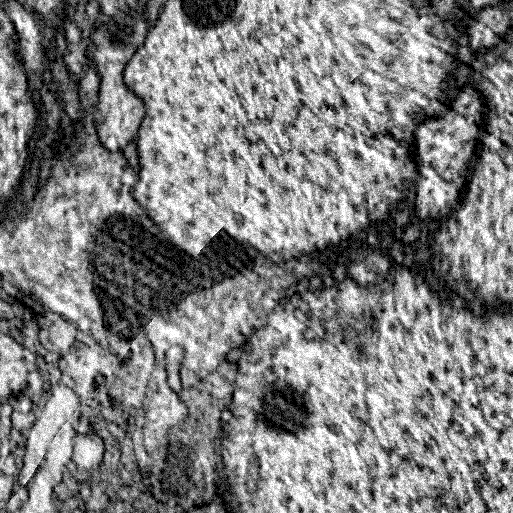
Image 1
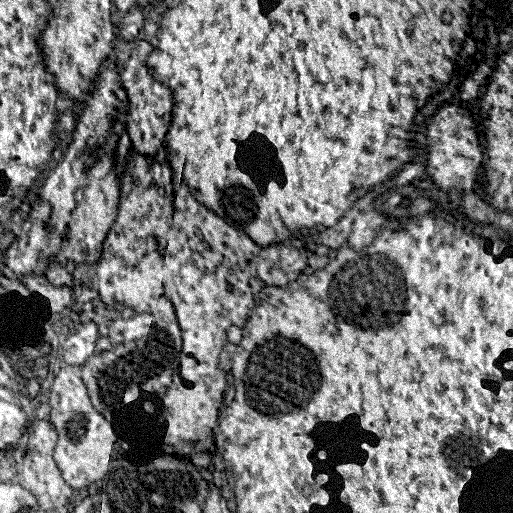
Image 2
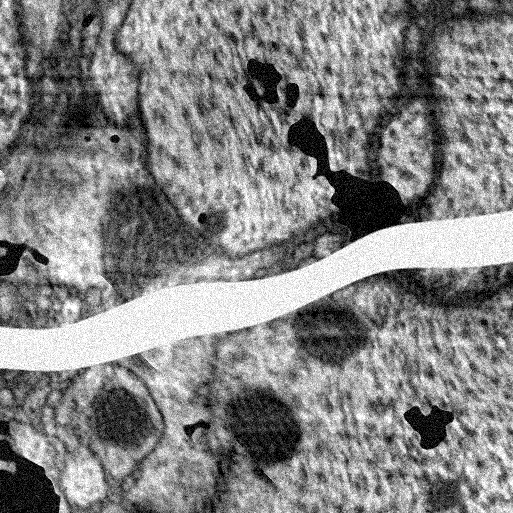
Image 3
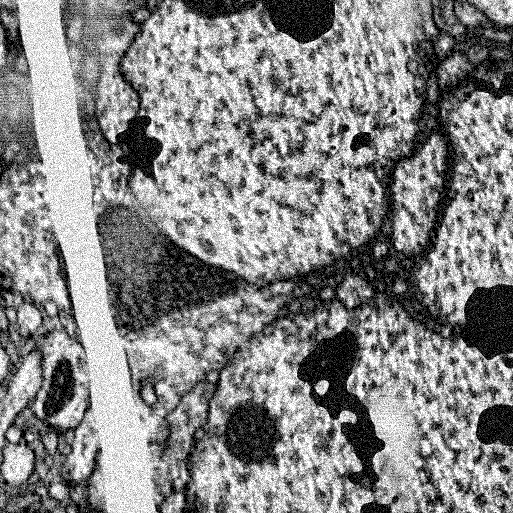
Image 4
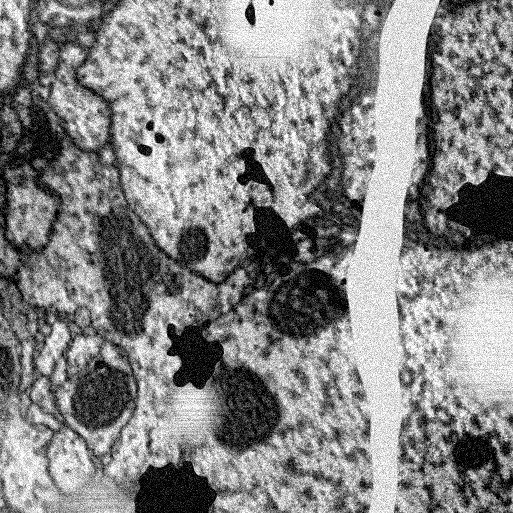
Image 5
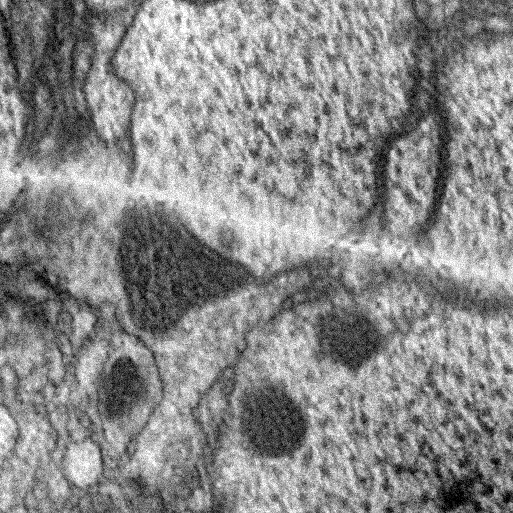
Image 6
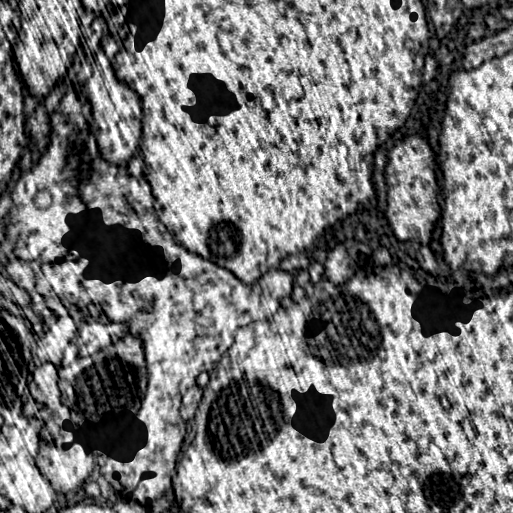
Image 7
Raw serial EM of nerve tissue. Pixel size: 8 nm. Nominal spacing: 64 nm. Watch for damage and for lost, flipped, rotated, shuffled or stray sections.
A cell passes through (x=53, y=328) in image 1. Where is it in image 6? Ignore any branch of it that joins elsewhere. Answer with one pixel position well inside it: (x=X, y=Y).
(x=84, y=326)

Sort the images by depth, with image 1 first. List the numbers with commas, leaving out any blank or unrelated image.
1, 4, 6, 3, 5, 7, 2

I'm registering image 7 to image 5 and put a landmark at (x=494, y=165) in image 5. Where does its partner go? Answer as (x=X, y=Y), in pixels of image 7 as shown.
(x=511, y=221)

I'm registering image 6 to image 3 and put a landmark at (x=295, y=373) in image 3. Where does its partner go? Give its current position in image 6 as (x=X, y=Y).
(x=309, y=371)

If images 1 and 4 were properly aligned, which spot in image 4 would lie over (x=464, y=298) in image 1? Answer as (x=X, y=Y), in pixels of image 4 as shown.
(x=436, y=326)

